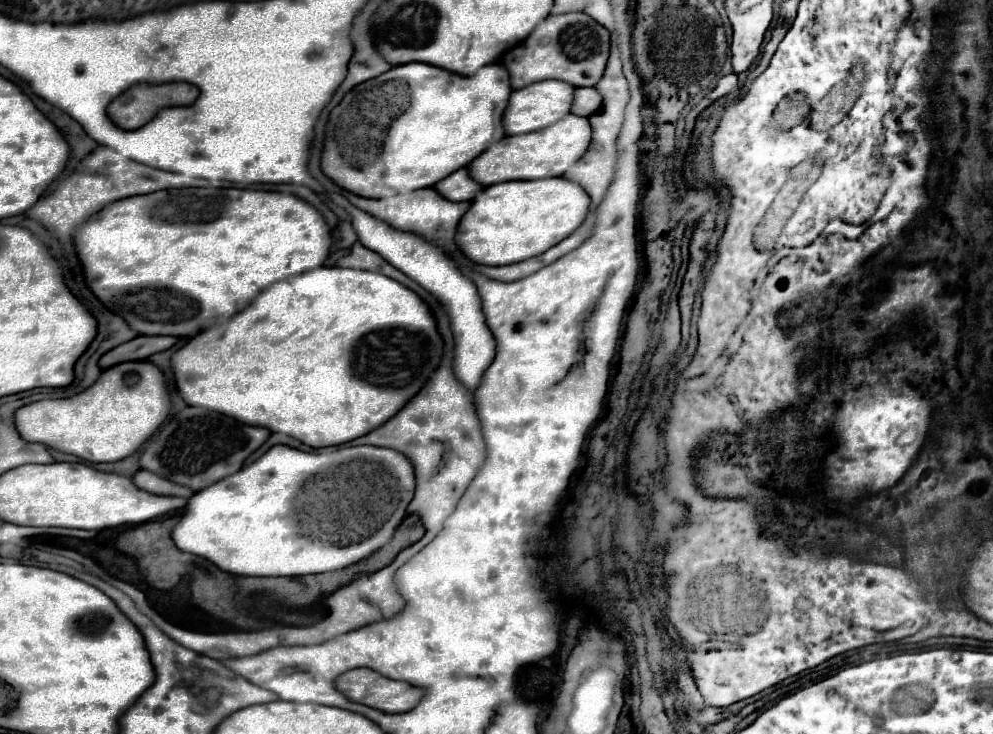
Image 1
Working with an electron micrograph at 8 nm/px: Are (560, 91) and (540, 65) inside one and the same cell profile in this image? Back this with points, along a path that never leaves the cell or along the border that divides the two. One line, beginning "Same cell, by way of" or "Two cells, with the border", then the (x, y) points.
Two cells, with the border (512, 90), (522, 89), (525, 88), (527, 85), (532, 85), (534, 82), (544, 81), (547, 79), (566, 81), (576, 88)

